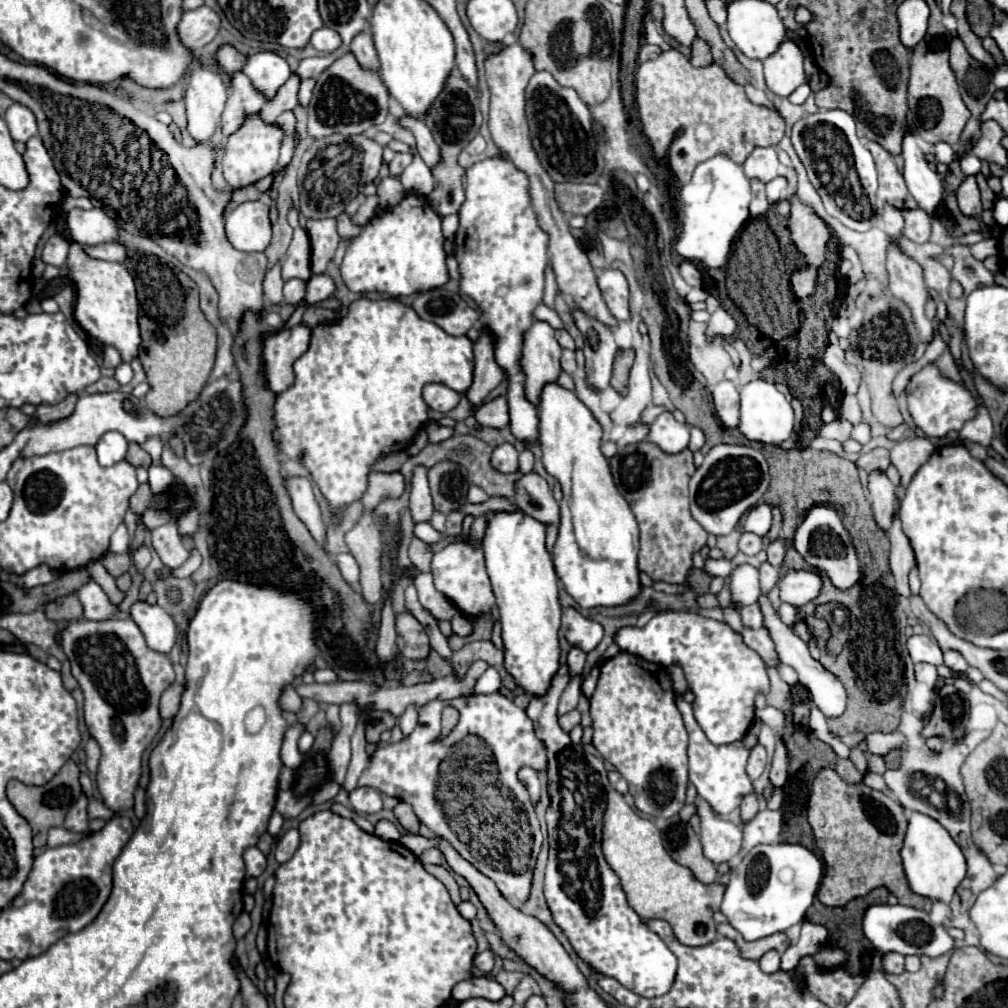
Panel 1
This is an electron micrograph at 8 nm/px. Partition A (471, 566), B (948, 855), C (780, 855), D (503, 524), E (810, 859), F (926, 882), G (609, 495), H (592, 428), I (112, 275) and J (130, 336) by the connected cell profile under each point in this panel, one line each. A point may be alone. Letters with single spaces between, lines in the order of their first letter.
A
B F
C E
D
G H
I J

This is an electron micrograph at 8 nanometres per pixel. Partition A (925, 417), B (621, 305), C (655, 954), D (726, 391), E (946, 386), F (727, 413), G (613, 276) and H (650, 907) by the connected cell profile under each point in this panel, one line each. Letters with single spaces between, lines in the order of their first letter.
A E
B G
C
D F
H

